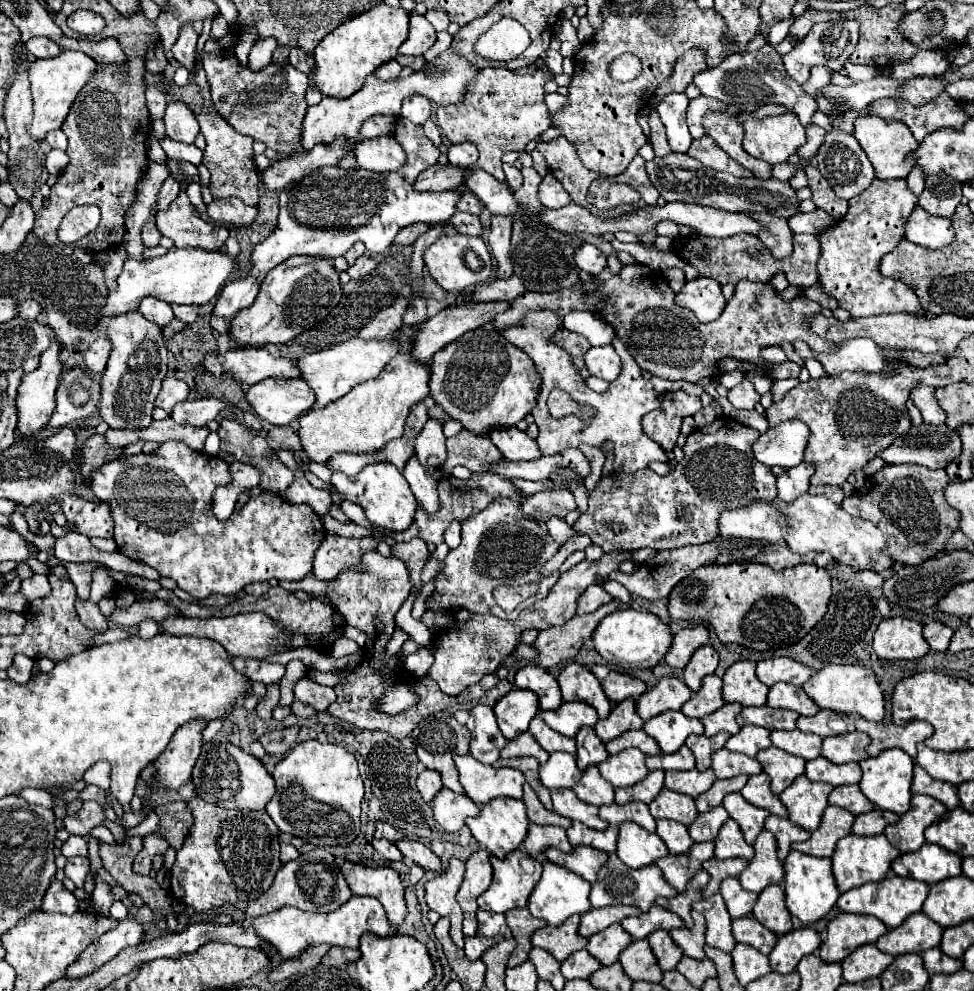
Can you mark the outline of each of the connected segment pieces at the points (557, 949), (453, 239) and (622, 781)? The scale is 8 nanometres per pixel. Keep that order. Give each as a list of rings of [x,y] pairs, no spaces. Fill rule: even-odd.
[[[572,915],[568,921],[564,921],[558,927],[546,925],[532,935],[532,945],[546,949],[556,959],[564,961],[568,955],[588,945],[588,939],[578,935],[578,923],[580,923],[580,915]]]
[[[442,235],[438,237],[426,251],[424,251],[424,263],[428,267],[428,273],[434,277],[434,281],[446,289],[446,291],[470,291],[480,283],[486,283],[492,275],[492,261],[488,247],[484,245],[482,237],[470,237],[470,235]]]
[[[626,749],[616,757],[608,757],[598,765],[598,769],[600,775],[614,787],[630,787],[634,783],[640,783],[648,775],[644,753],[640,749]]]

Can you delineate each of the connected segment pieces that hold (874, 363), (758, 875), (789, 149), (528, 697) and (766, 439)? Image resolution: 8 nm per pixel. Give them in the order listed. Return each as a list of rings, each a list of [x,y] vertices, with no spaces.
[[[848,339],[840,343],[836,353],[814,353],[814,359],[822,363],[826,375],[838,375],[842,371],[880,373],[888,365],[888,361],[882,359],[880,351],[882,347],[872,339]]]
[[[762,831],[754,843],[754,859],[740,873],[740,883],[746,891],[760,893],[768,885],[780,883],[784,879],[784,867],[776,855],[776,837],[770,831]]]
[[[792,113],[744,121],[744,151],[770,165],[786,163],[806,139],[806,129]]]
[[[512,689],[508,695],[504,695],[496,707],[494,713],[498,717],[500,731],[506,739],[516,739],[520,733],[528,731],[530,721],[538,713],[536,695],[532,691],[524,689]]]
[[[784,421],[762,433],[752,445],[754,457],[768,467],[794,467],[804,461],[808,427],[800,421]]]

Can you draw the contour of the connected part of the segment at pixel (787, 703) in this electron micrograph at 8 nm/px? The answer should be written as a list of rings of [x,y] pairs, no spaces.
[[[776,683],[768,693],[768,707],[792,709],[800,715],[816,715],[820,707],[804,693],[802,687],[790,683]]]

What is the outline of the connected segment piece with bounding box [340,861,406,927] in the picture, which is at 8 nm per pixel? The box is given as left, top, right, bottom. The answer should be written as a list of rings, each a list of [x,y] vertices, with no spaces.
[[[346,861],[340,869],[354,895],[368,895],[378,899],[386,909],[390,925],[402,925],[406,917],[404,885],[400,881],[400,875],[392,867],[372,869]]]

